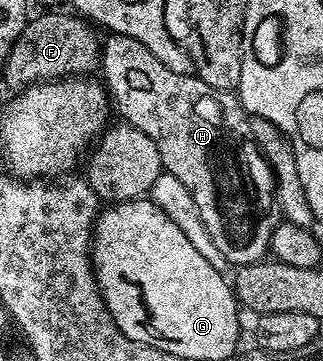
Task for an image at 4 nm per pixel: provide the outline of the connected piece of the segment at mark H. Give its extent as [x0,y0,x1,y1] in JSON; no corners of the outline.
[99,34,282,265]

